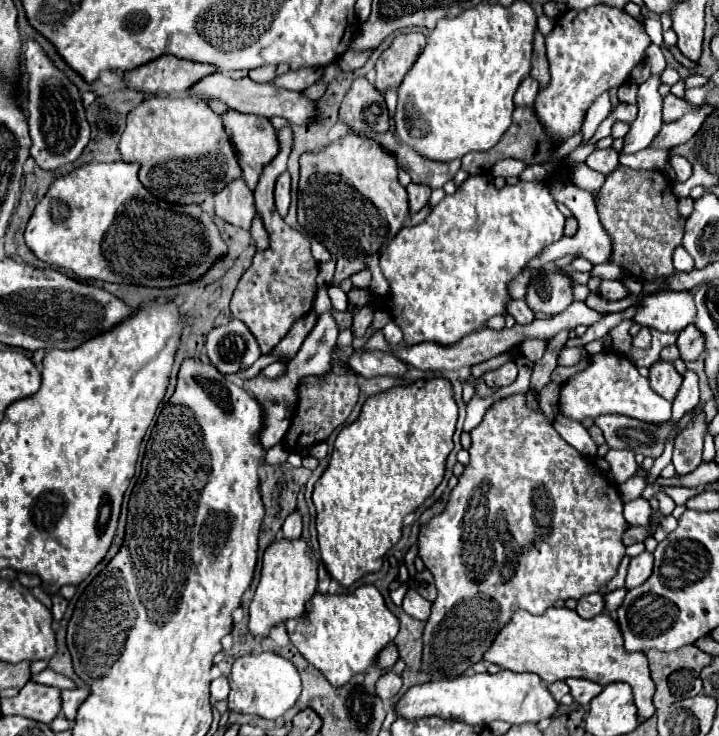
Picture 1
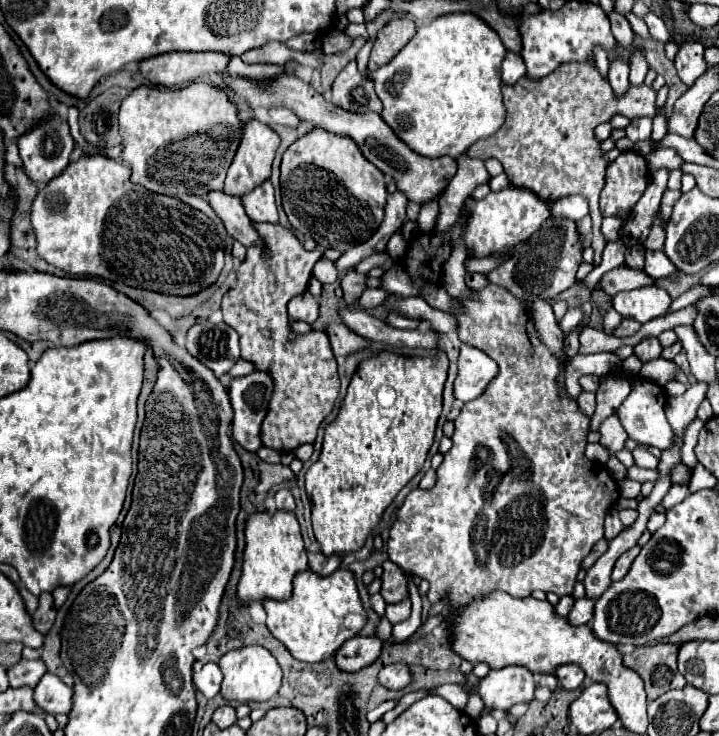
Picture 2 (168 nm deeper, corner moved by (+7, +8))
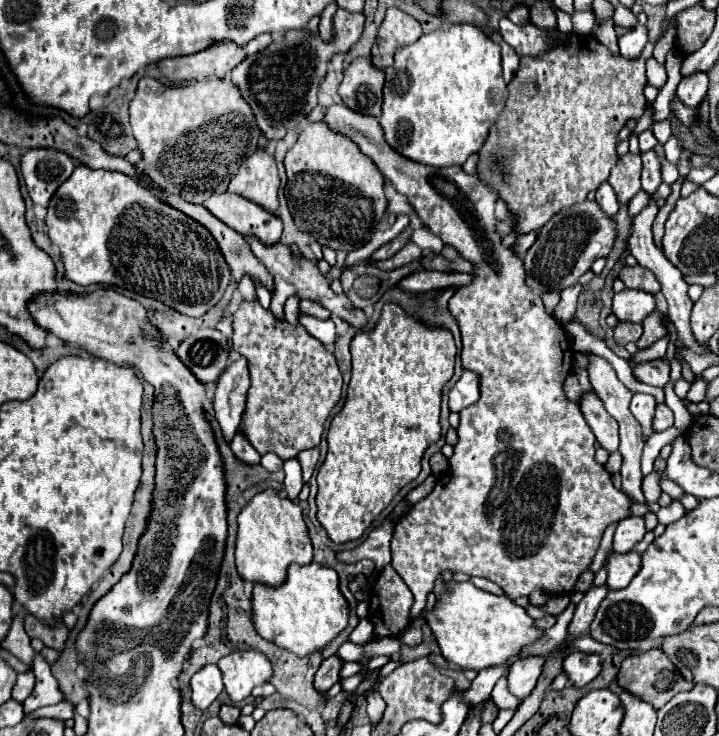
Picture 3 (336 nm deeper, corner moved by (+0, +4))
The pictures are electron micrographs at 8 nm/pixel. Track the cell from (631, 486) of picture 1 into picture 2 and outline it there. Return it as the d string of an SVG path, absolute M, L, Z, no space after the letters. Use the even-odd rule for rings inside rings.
M631 466L629 470L627 470L627 476L625 478L629 478L629 480L637 480L637 482L647 482L647 480L655 480L657 476L655 476L657 472L655 470L645 470L645 468L639 468L639 466Z

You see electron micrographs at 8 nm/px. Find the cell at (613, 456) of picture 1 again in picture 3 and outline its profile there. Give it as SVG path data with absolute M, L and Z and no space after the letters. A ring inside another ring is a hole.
M596 392L582 394L578 406L590 430L594 432L596 440L600 442L600 446L608 452L616 452L618 450L618 422L606 412L604 402L600 402Z

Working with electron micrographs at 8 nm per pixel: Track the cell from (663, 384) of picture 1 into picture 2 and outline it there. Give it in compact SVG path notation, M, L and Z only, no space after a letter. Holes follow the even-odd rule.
M645 338L643 342L639 342L635 348L635 356L645 364L649 360L655 360L655 358L661 358L661 344L657 338Z

